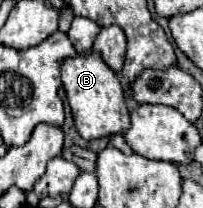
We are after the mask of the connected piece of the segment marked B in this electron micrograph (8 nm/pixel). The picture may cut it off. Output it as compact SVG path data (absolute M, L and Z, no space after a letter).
M91 51L87 55L67 57L61 63L61 81L73 111L73 121L83 139L99 139L121 133L129 127L129 111L125 105L123 87L117 75L105 65L99 53Z

